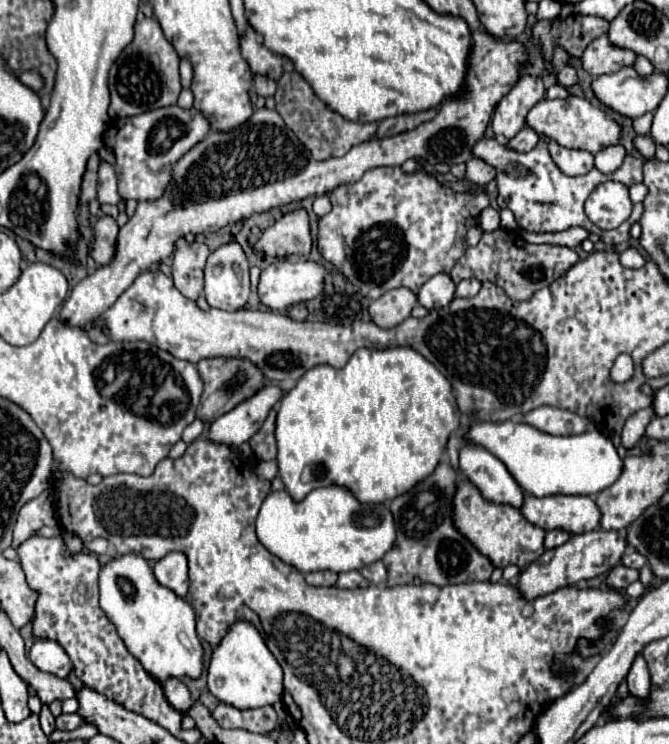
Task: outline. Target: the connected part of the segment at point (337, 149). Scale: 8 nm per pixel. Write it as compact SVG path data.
M286 72L278 80L278 90L276 90L274 98L276 98L276 110L278 110L278 114L294 130L294 134L312 152L312 156L316 160L344 156L352 146L370 140L376 134L376 128L378 128L374 122L352 122L352 120L344 120L338 112L332 112L314 94L312 86L298 72L290 72L290 74Z

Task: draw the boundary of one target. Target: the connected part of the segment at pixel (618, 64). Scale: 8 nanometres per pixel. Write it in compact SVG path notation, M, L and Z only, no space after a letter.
M608 34L590 42L590 46L582 54L582 66L592 76L612 74L624 66L634 64L636 54L626 48L618 48L608 40Z

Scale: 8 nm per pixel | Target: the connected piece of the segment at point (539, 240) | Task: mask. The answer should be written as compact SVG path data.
M570 228L564 232L548 232L548 234L532 234L532 232L520 232L520 234L530 244L552 244L552 246L568 246L568 248L580 246L590 236L590 232L584 228Z

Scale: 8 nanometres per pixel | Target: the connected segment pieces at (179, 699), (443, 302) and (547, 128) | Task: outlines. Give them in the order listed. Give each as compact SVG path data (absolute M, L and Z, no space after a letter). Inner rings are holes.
M170 678L170 680L163 685L163 690L166 698L168 698L168 702L170 702L176 710L180 710L180 712L188 712L188 710L190 710L192 700L190 700L190 694L188 694L188 688L184 686L184 682Z
M436 274L420 288L418 302L428 310L442 308L450 304L450 300L454 298L454 290L456 286L448 274Z
M568 96L566 100L540 100L526 116L526 122L530 128L534 128L540 136L548 136L556 140L564 148L576 148L586 150L590 154L598 154L600 150L608 146L620 144L622 128L618 122L606 116L606 112L594 104L590 104L586 98Z

